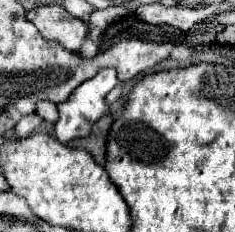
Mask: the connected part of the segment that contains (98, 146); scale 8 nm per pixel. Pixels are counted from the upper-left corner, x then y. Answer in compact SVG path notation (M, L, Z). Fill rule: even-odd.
M103 116L101 122L97 122L97 126L93 126L93 132L91 136L85 136L85 138L77 138L73 140L69 146L75 146L75 148L83 148L83 150L89 150L97 164L105 164L105 140L107 140L107 130L109 130L109 124L111 124L113 116Z

